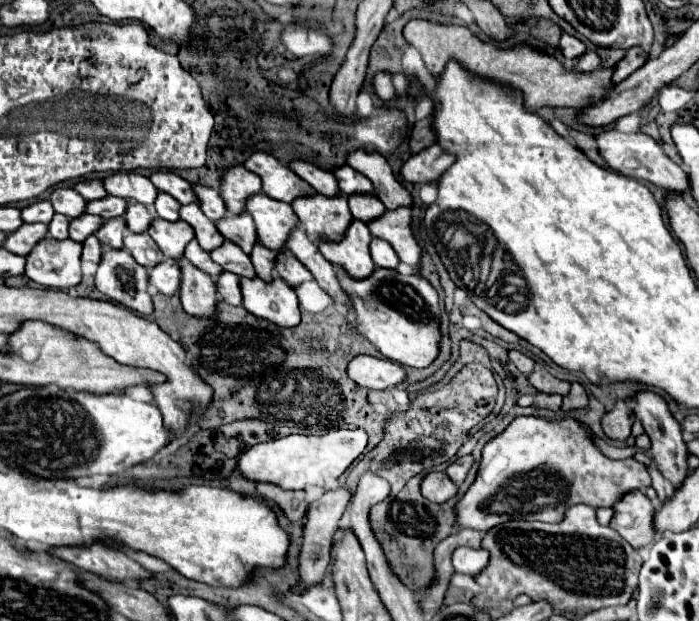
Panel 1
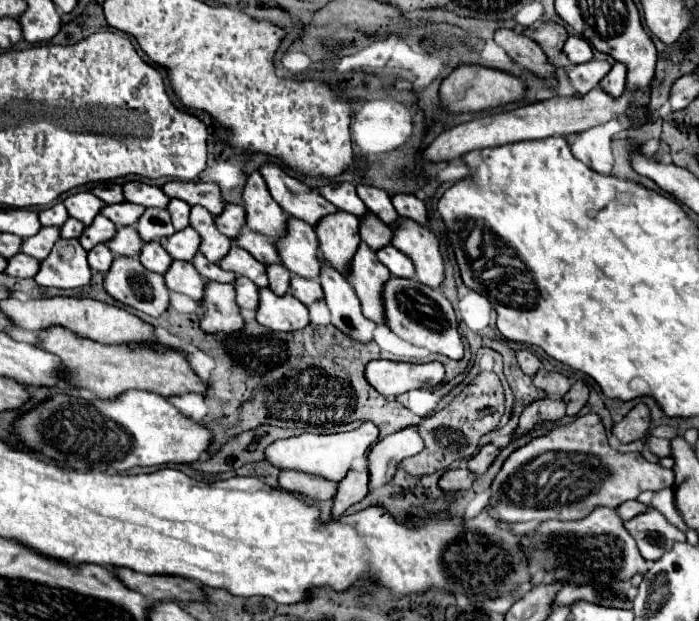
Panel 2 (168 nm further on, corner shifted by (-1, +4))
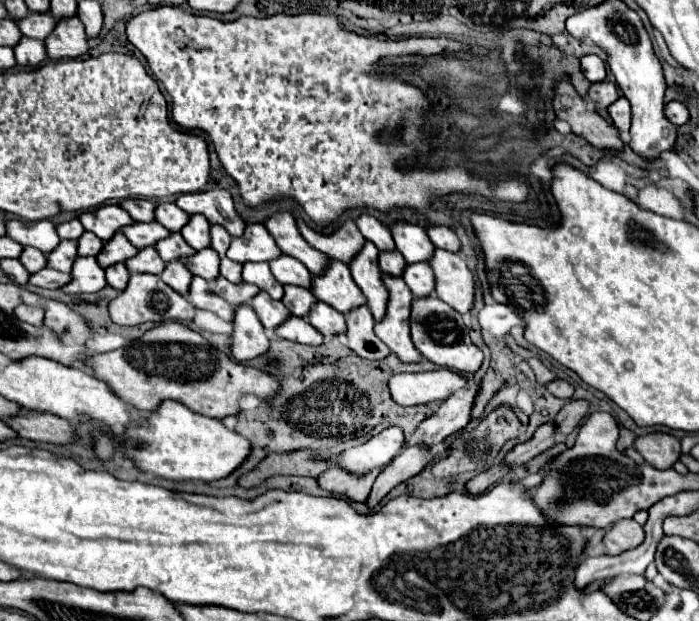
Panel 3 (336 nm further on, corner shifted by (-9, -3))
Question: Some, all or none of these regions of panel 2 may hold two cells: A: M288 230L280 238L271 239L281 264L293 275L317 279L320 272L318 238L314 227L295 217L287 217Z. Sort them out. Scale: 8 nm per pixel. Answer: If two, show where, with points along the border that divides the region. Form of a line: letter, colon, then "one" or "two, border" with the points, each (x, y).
A: one

